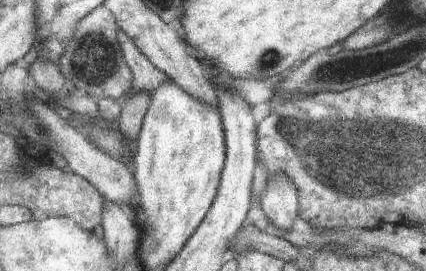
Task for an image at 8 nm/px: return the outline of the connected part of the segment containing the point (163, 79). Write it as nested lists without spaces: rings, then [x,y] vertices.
[[[119,31],[119,39],[123,57],[126,59],[127,65],[132,70],[134,76],[134,84],[132,84],[130,92],[124,93],[123,97],[117,100],[118,104],[124,106],[123,102],[132,98],[133,95],[147,93],[151,97],[151,94],[161,84],[166,83],[169,77],[165,72],[156,68],[151,63],[151,60],[142,54],[142,51],[134,44],[134,41],[124,32]]]

